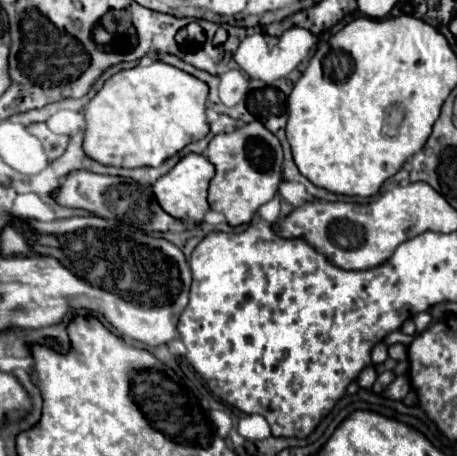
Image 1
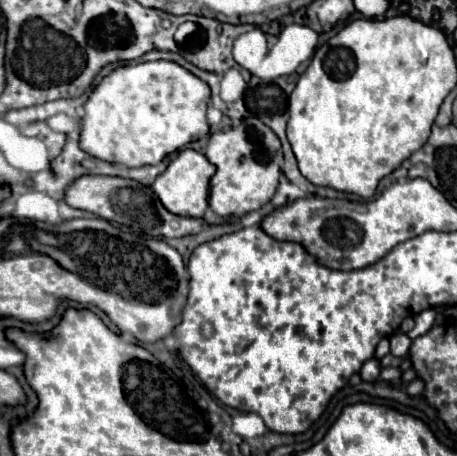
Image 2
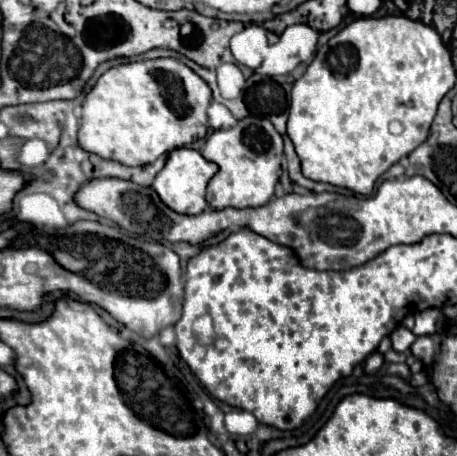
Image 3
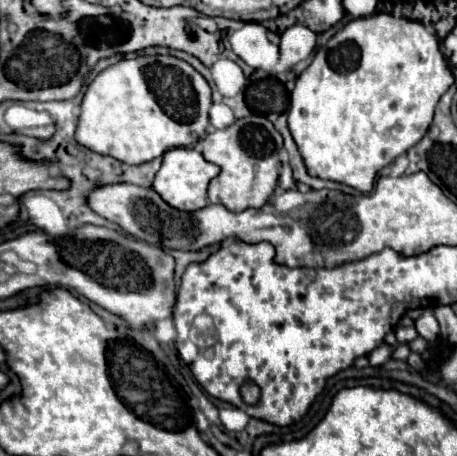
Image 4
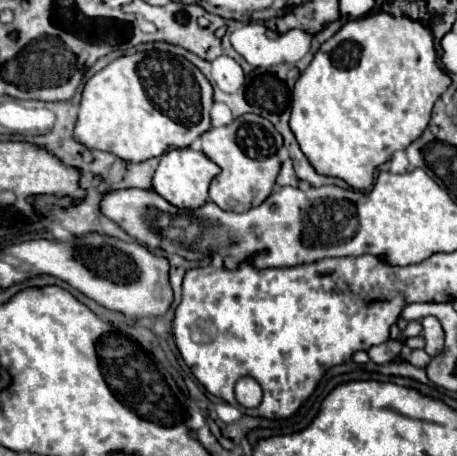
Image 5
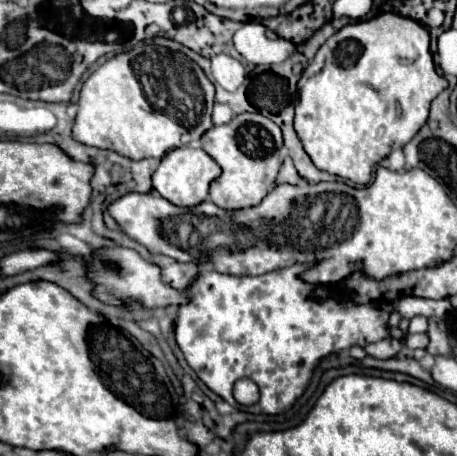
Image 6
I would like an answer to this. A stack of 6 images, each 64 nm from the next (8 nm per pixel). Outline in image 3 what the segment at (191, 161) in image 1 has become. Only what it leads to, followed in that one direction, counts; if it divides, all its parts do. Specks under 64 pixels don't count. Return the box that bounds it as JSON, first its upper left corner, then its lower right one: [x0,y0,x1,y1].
[152,148,218,214]

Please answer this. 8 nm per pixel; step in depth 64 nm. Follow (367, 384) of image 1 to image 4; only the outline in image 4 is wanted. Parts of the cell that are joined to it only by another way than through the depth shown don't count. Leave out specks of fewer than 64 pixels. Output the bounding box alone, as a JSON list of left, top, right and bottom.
[368,344,392,368]

